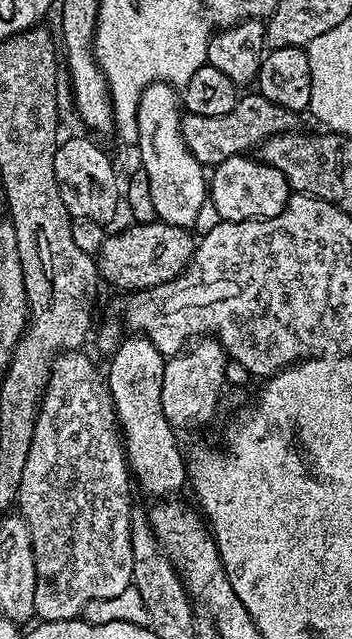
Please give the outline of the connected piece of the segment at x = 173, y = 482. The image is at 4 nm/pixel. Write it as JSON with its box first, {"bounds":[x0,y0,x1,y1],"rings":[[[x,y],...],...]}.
{"bounds":[106,333,186,497],"rings":[[[136,333],[131,337],[133,339],[121,338],[116,350],[111,352],[106,395],[122,436],[122,450],[135,486],[137,483],[146,494],[156,495],[152,497],[172,497],[183,483],[185,486],[186,455],[180,452],[177,432],[162,413],[166,356],[143,335]]]}

